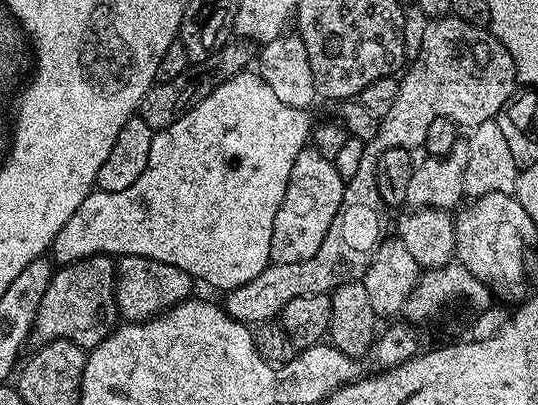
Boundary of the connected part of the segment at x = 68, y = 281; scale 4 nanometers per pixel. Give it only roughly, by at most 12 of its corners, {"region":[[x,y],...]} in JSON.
{"region":[[115,260],[59,266],[29,342],[98,347],[120,323]]}

